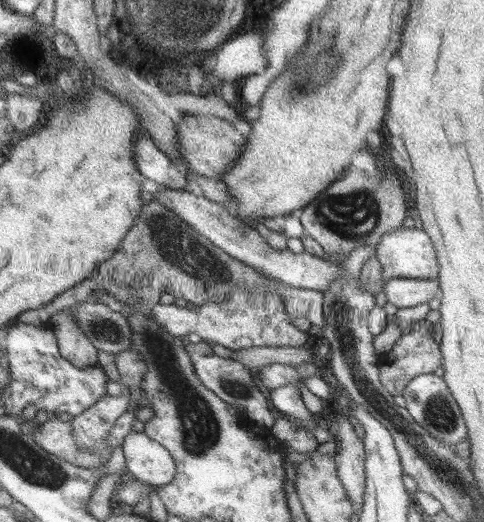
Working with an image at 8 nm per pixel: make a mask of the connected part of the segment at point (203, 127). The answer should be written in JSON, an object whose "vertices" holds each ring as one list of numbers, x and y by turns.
{"vertices":[[181,117,181,123,177,125,177,151,193,175,219,181,241,157,243,145,245,135,219,117]]}

